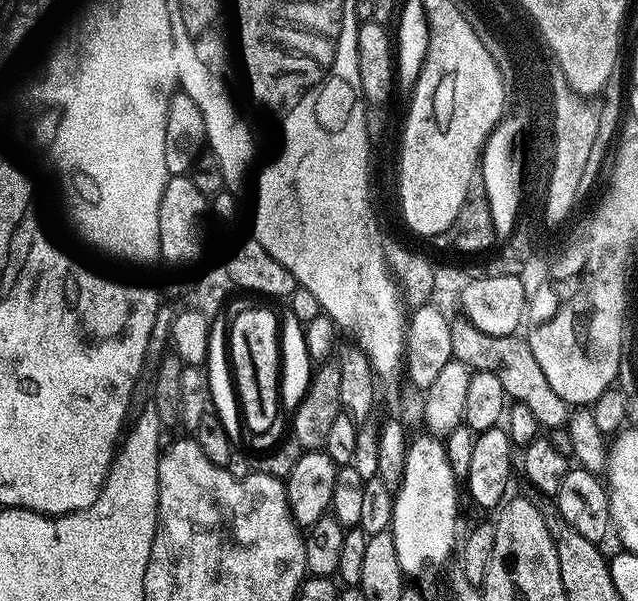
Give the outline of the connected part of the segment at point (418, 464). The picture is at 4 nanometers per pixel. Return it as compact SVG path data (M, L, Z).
M427 436L425 440L409 442L402 482L393 494L394 510L388 528L394 534L396 559L400 559L406 575L420 572L425 561L446 560L452 543L452 527L460 515L460 485L449 466L446 446L436 437Z

